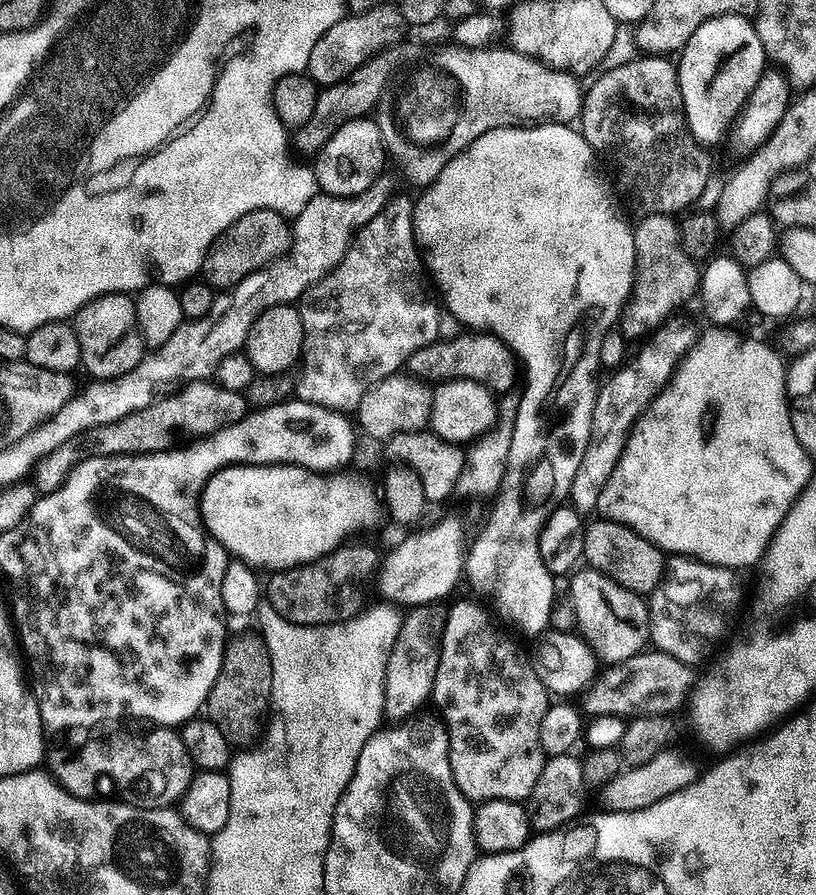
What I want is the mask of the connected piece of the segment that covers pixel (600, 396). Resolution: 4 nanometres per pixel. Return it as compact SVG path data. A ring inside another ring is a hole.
M676 314L664 321L659 328L641 343L636 357L624 362L611 373L608 381L599 385L594 402L594 418L592 419L592 437L586 446L586 454L582 454L582 466L578 466L578 474L572 479L570 500L573 507L581 513L591 513L598 502L598 494L602 494L602 486L606 486L606 478L614 474L614 466L618 466L618 458L628 441L628 435L648 407L652 399L658 395L671 381L676 368L684 361L684 356L696 345L698 327L692 320Z

